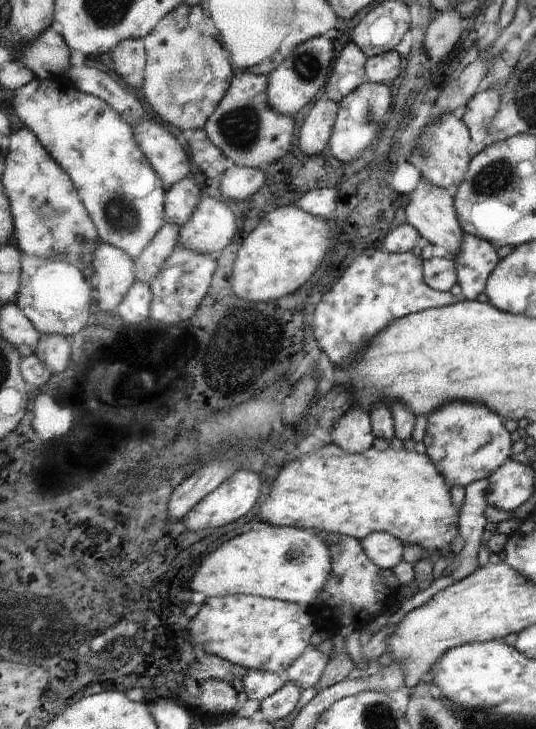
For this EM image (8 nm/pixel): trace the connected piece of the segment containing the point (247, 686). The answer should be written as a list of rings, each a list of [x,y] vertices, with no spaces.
[[[249,670],[243,678],[243,690],[249,698],[257,698],[259,702],[265,702],[267,698],[275,696],[275,692],[283,690],[287,684],[287,674],[273,674],[263,670]]]

